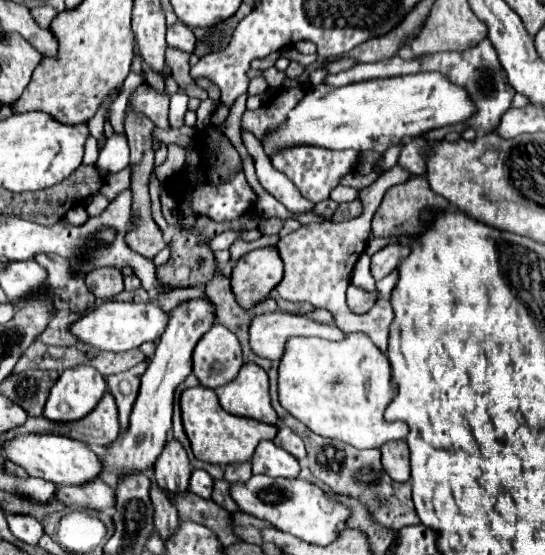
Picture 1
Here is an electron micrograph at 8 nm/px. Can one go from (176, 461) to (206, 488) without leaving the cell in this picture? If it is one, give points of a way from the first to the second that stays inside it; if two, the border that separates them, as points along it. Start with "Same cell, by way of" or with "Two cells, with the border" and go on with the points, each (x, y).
Two cells, with the border (188, 491), (190, 476), (193, 469)

